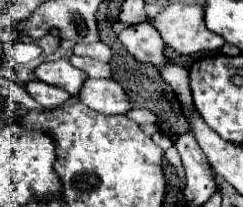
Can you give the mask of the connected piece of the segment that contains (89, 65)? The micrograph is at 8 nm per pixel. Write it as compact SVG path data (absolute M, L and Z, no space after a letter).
M71 55L69 61L71 61L73 67L81 69L89 77L111 77L109 63L95 61L95 59L89 59L89 57L77 57L77 55Z

